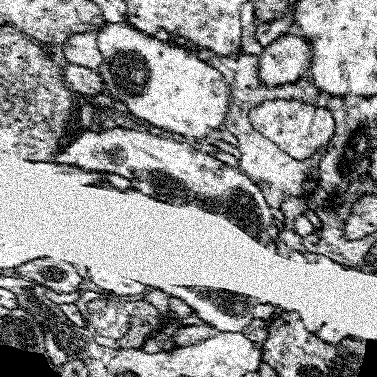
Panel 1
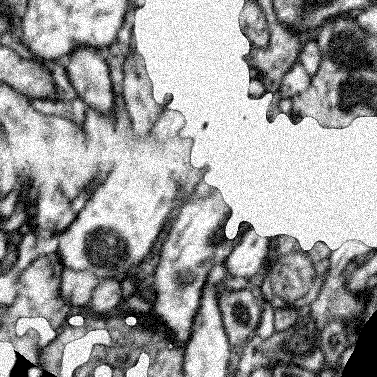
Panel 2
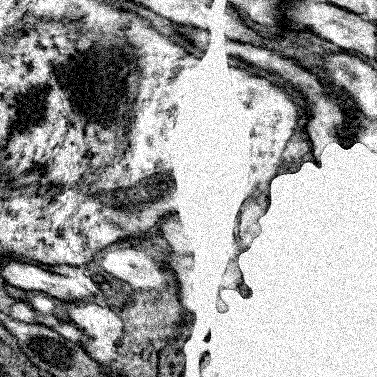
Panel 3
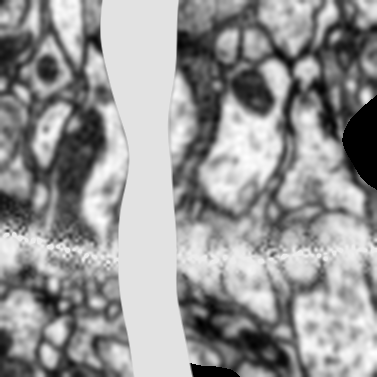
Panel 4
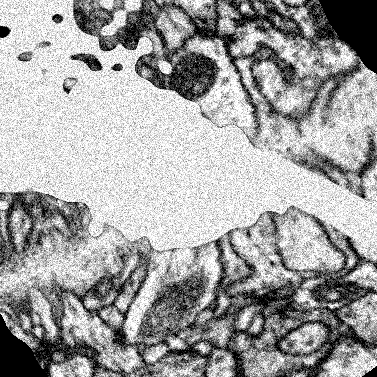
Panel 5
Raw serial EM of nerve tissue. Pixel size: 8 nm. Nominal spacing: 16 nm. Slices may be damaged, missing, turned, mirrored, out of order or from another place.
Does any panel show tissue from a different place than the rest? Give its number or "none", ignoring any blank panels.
3

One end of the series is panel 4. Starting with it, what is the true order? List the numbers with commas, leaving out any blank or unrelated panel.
4, 1, 2, 5

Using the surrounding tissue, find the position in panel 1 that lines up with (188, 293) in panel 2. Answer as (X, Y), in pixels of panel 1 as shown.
(101, 160)

